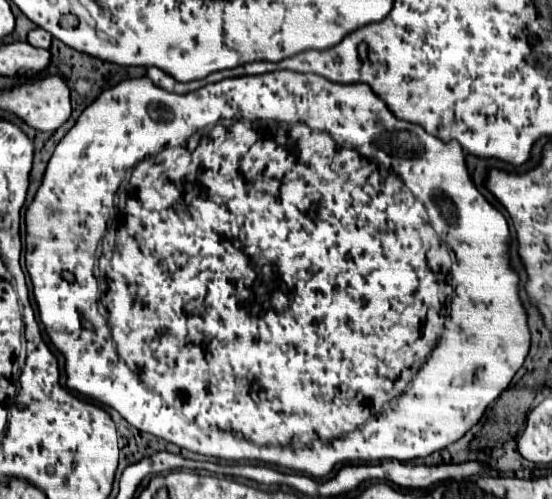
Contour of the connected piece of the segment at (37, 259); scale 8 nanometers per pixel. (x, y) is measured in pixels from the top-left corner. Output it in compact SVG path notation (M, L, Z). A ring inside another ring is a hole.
M273 71L273 73L263 73L263 75L251 75L251 77L223 79L219 83L205 85L199 91L193 91L193 93L187 93L187 95L177 95L177 93L169 93L169 91L157 87L147 77L125 79L119 85L103 91L81 113L81 117L77 119L73 129L59 141L53 157L49 159L43 183L41 183L33 203L29 205L29 209L25 213L25 223L27 223L25 261L27 261L27 271L31 275L31 281L33 281L33 295L35 295L35 301L37 301L37 307L39 307L39 317L45 325L47 335L51 337L53 345L65 357L67 387L73 389L73 391L79 391L83 395L89 395L103 405L109 405L109 407L117 409L121 413L121 417L125 421L129 421L133 427L137 427L139 431L153 433L159 439L165 439L169 443L175 443L183 449L189 449L193 453L201 453L201 455L207 455L207 457L217 457L217 459L225 459L225 461L263 461L263 463L269 463L269 465L279 465L279 467L289 467L289 469L295 469L295 471L303 471L303 473L309 473L313 477L325 477L333 471L335 465L349 463L349 461L379 461L379 459L411 461L411 459L417 459L417 457L427 457L433 451L439 451L439 449L451 445L453 441L457 441L459 437L463 437L479 421L479 417L483 415L487 405L491 401L495 401L501 395L501 391L507 389L513 375L519 371L519 367L523 365L523 361L529 353L529 339L531 337L529 337L529 329L527 329L527 313L525 313L525 309L521 305L521 299L519 299L519 277L509 265L509 253L507 253L509 225L507 225L505 217L473 185L473 181L469 177L469 171L467 171L467 165L465 165L465 153L459 147L459 143L455 143L455 141L441 143L437 137L429 135L421 125L397 119L395 115L391 115L387 105L371 91L371 87L367 87L367 83L341 85L341 83L331 83L331 81L327 81L327 79L323 79L315 73ZM99 245L103 247L101 255L99 255L99 273L101 273L101 277L107 277L107 281L113 283L107 289L107 293L101 297L101 301L103 301L103 305L107 307L107 313L109 313L107 321L97 311L99 287L97 287L97 279L95 279L95 253L97 253ZM143 257L145 257L145 293L139 293L137 287L143 287Z

